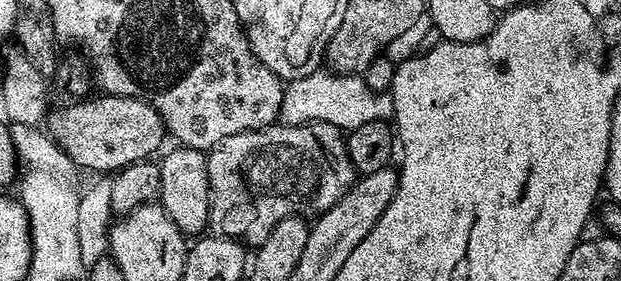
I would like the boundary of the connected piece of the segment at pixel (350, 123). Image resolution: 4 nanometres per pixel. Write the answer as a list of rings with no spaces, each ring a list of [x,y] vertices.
[[[318,70],[285,84],[280,119],[286,124],[327,122],[342,130],[352,130],[367,122],[388,121],[393,114],[393,97],[389,92],[376,92],[365,85],[357,74],[334,74]]]

